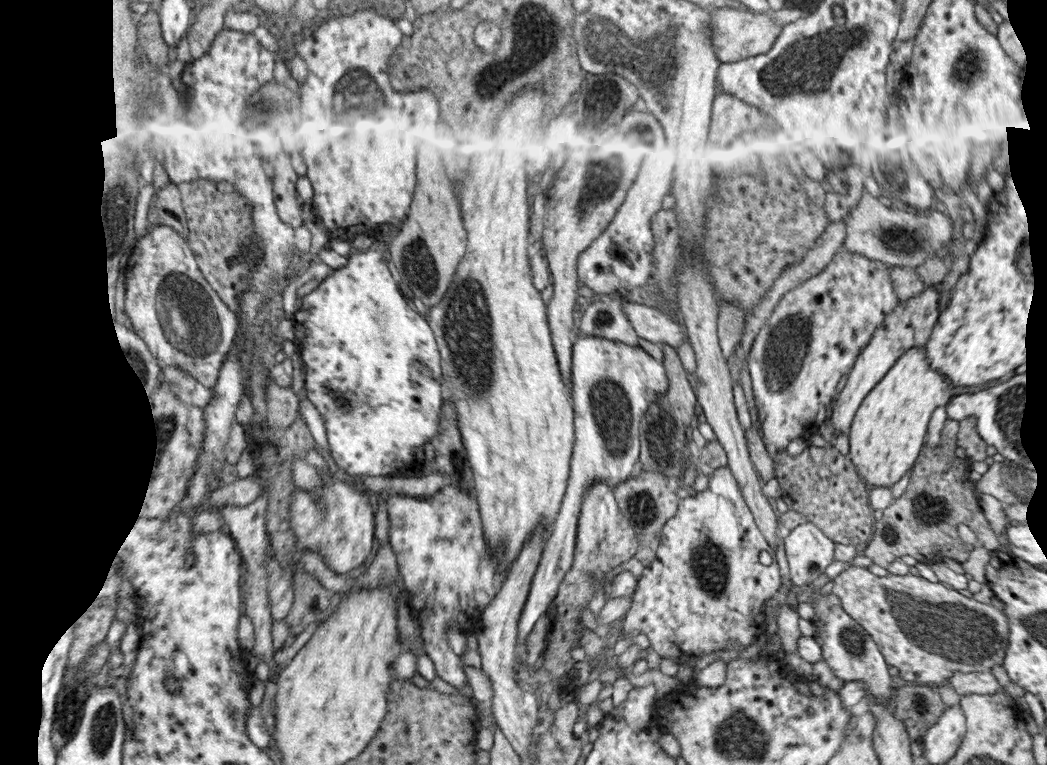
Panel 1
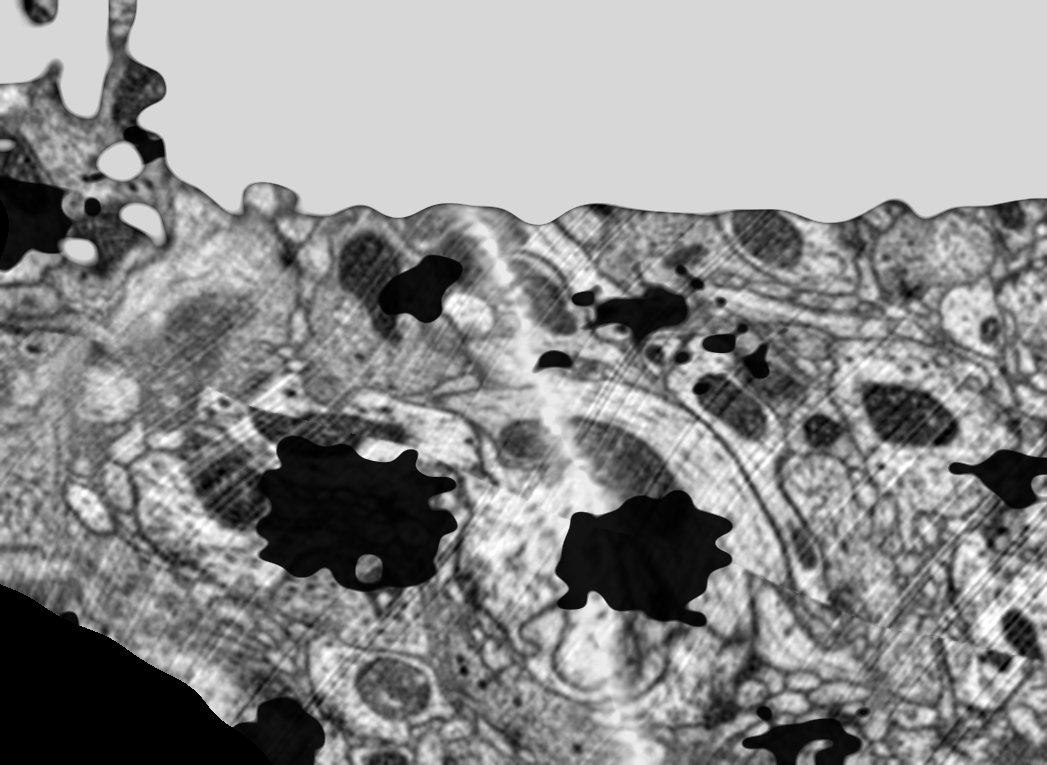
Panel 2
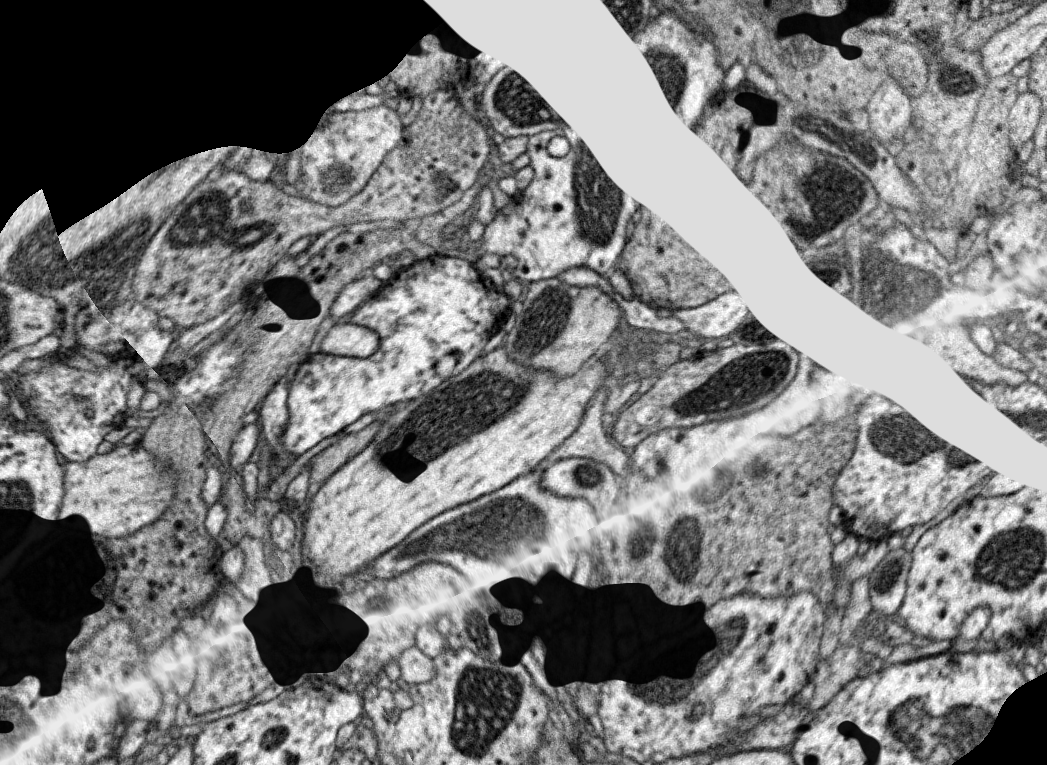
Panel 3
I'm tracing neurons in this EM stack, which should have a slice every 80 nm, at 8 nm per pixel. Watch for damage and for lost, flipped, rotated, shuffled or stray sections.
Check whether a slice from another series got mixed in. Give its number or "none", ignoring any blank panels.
none

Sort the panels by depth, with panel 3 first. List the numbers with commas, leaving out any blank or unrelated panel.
3, 2, 1

